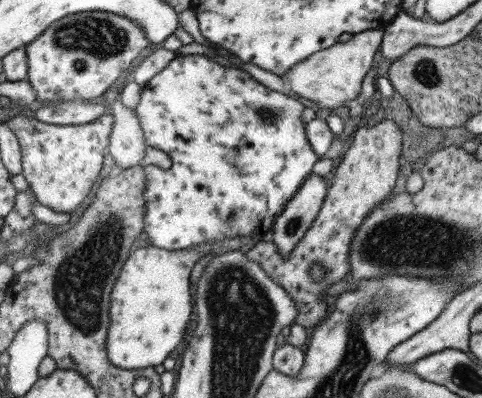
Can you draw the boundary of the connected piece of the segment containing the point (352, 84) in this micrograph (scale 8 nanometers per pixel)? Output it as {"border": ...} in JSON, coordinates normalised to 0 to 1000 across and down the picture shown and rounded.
{"border":[[[790,73],[759,75],[734,83],[726,98],[710,108],[693,108],[680,121],[660,126],[614,156],[602,173],[589,178],[585,201],[591,216],[610,231],[616,246],[633,246],[651,256],[660,271],[701,271],[712,256],[734,251],[747,231],[747,211],[759,181],[772,166],[776,131],[786,126],[795,78]]]}

